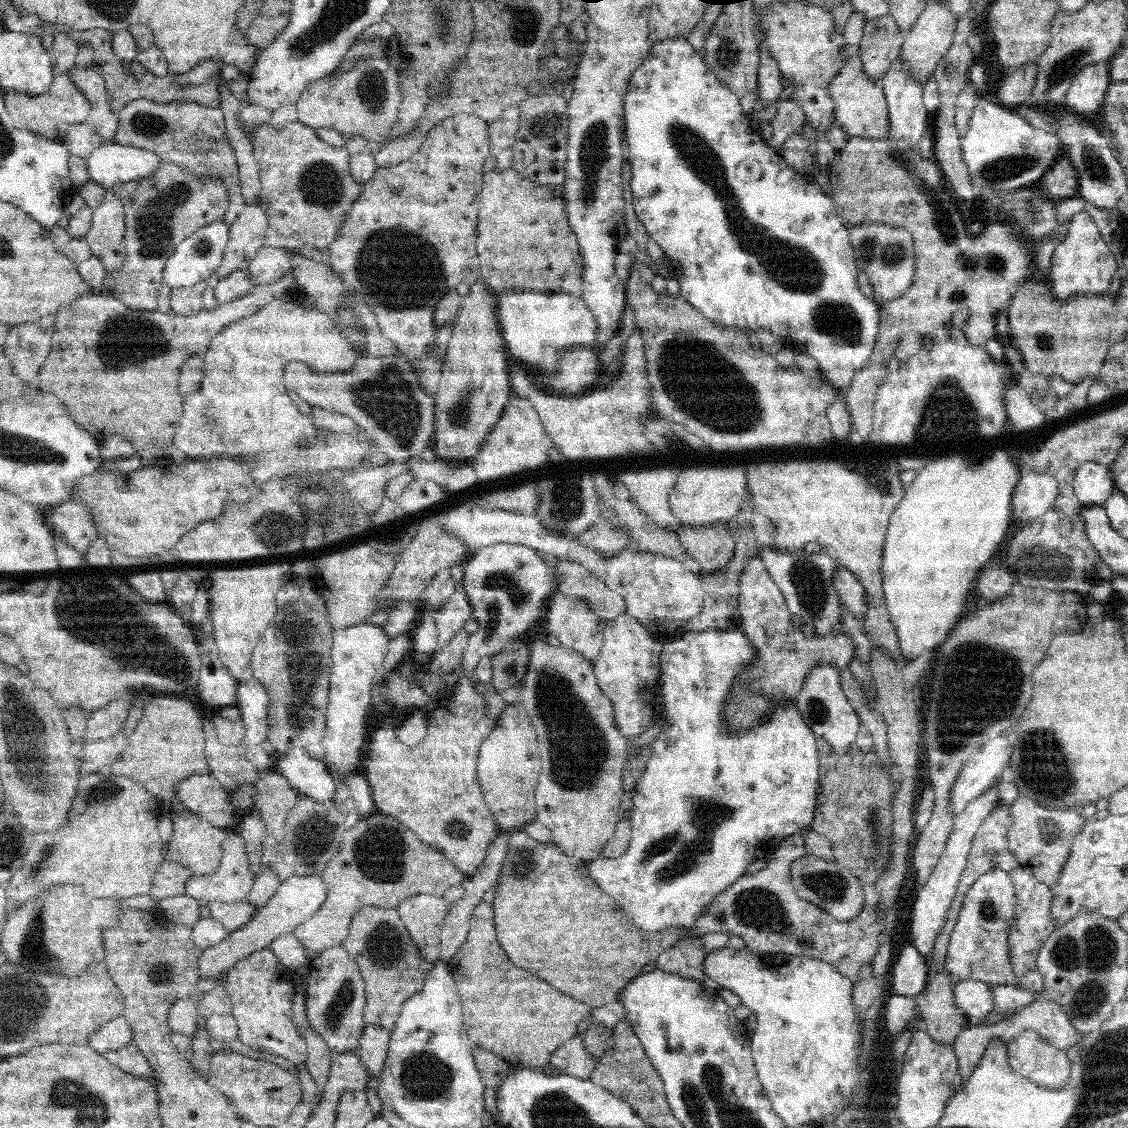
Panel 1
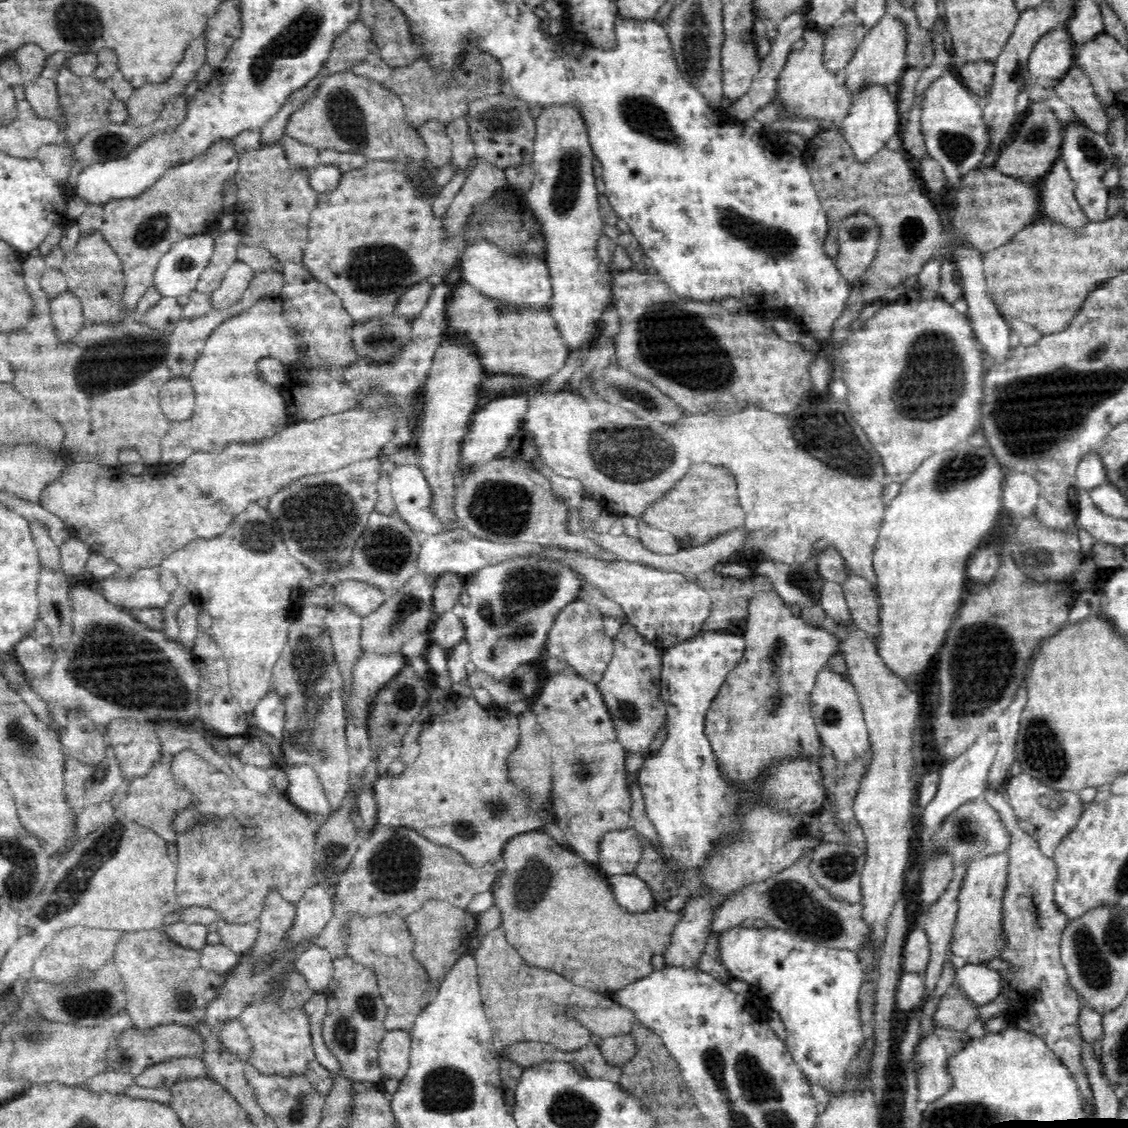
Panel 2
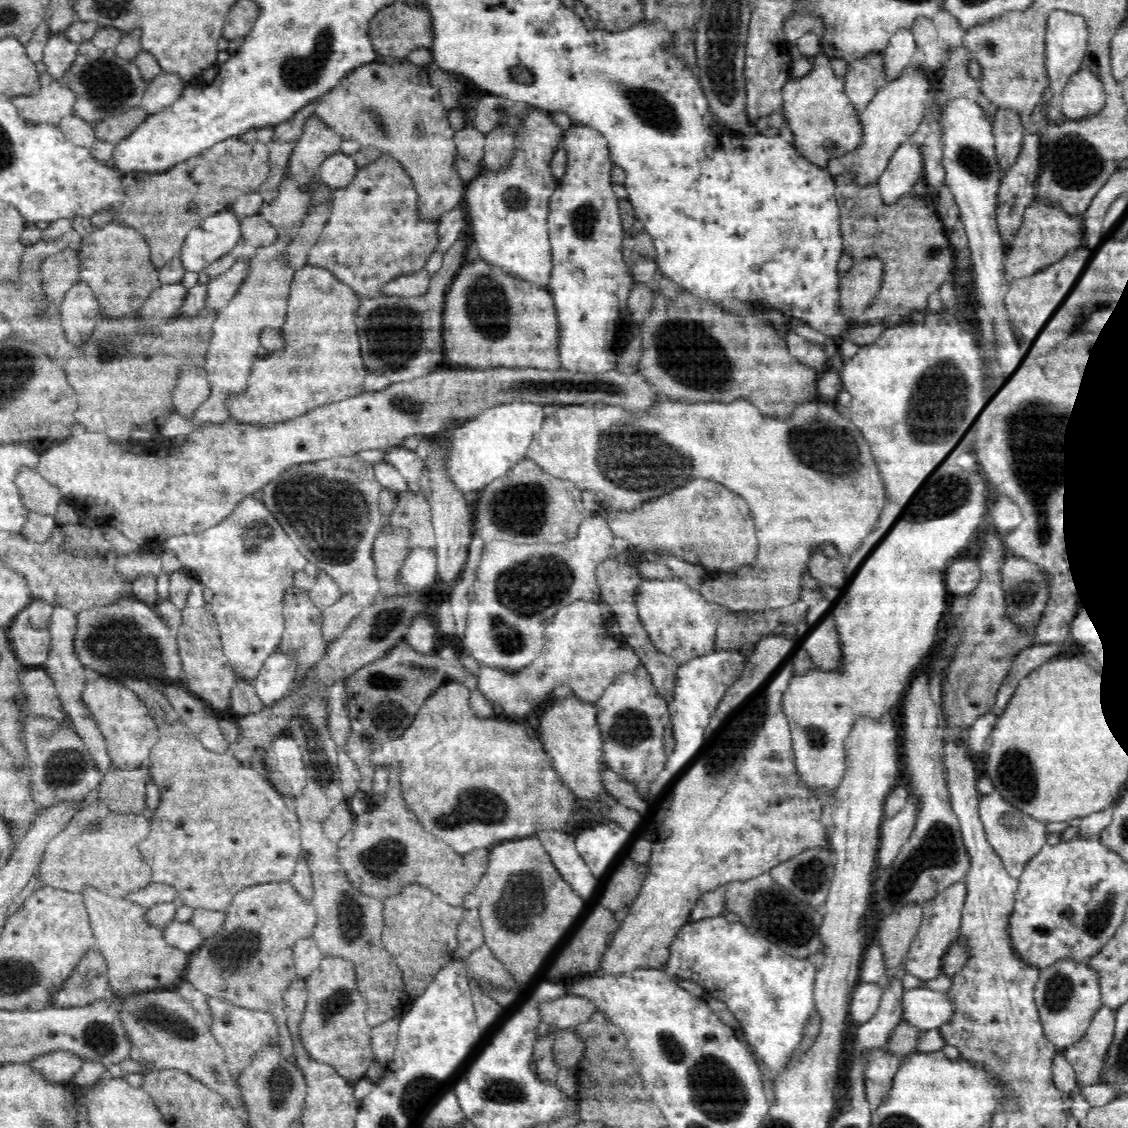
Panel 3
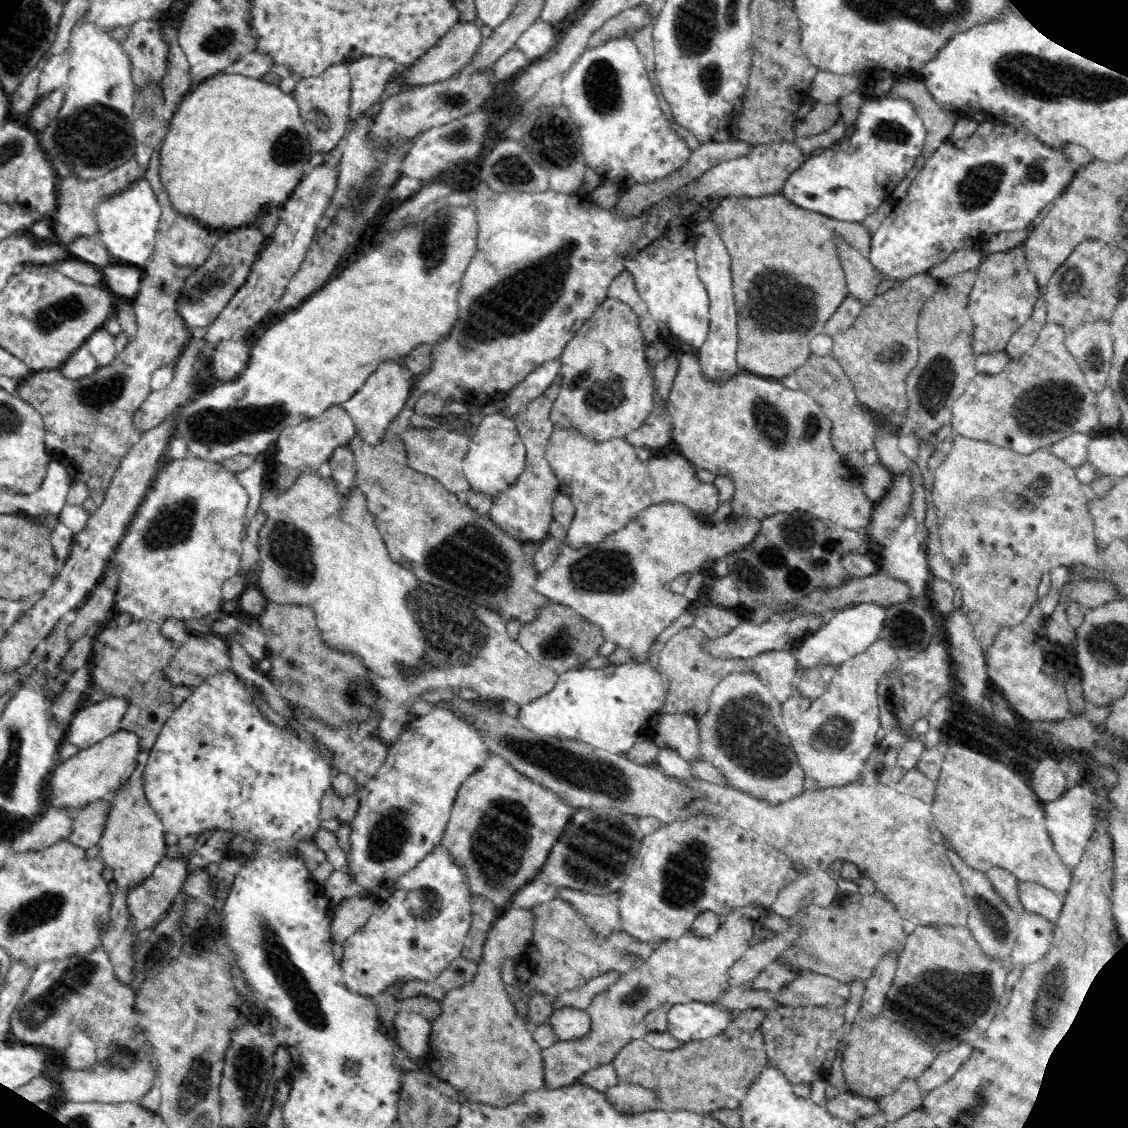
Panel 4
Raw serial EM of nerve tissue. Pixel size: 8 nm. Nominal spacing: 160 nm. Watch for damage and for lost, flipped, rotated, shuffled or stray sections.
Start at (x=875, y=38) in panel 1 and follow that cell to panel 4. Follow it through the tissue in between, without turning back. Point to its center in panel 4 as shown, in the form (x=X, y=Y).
(x=86, y=824)

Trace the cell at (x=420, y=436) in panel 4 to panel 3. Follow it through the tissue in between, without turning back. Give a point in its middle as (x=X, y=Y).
(x=813, y=480)

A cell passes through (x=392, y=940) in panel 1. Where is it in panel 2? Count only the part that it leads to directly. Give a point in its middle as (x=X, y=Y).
(x=386, y=945)

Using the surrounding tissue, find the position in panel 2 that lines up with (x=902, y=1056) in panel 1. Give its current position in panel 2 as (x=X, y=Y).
(x=931, y=1040)

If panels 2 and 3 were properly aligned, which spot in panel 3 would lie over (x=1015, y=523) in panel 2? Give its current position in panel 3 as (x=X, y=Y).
(x=1011, y=544)

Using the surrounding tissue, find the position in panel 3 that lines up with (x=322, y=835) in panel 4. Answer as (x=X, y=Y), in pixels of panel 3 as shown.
(x=639, y=210)

